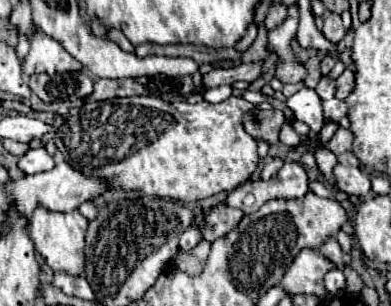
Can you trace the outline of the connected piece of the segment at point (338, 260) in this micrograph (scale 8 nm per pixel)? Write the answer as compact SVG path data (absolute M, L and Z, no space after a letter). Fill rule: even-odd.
M330 237L318 251L320 251L328 261L332 261L334 265L338 265L340 269L346 265L346 261L344 261L344 253L342 253L342 249L340 249L340 245L338 245L338 241L336 241L334 237Z

